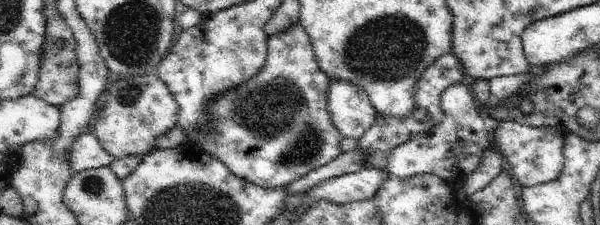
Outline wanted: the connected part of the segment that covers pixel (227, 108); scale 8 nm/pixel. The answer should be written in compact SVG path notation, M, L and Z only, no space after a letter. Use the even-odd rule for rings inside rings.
M298 22L288 26L284 32L279 32L278 34L269 36L267 38L267 57L264 66L261 71L256 74L256 76L243 84L239 84L239 87L233 88L232 90L227 90L223 92L223 95L219 96L219 99L214 99L213 103L209 104L209 110L211 111L211 116L213 121L209 124L207 131L194 132L194 138L198 138L196 146L200 151L206 151L218 160L221 160L232 174L237 177L243 178L248 182L257 184L258 186L265 188L277 188L285 187L291 182L297 181L299 178L306 176L309 172L315 171L321 166L331 163L336 157L339 156L343 150L340 148L341 140L344 139L342 133L334 126L331 121L330 113L328 112L328 89L331 83L331 78L320 68L318 64L314 47L309 37L309 34L305 31L305 28Z

